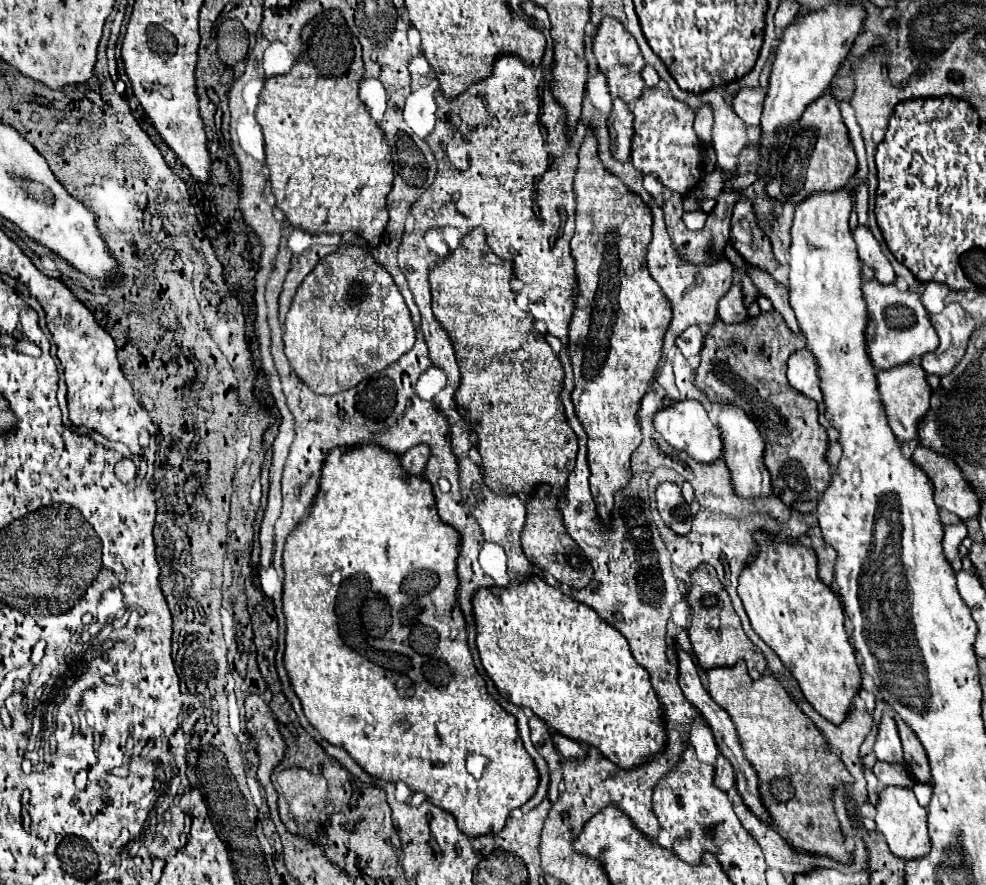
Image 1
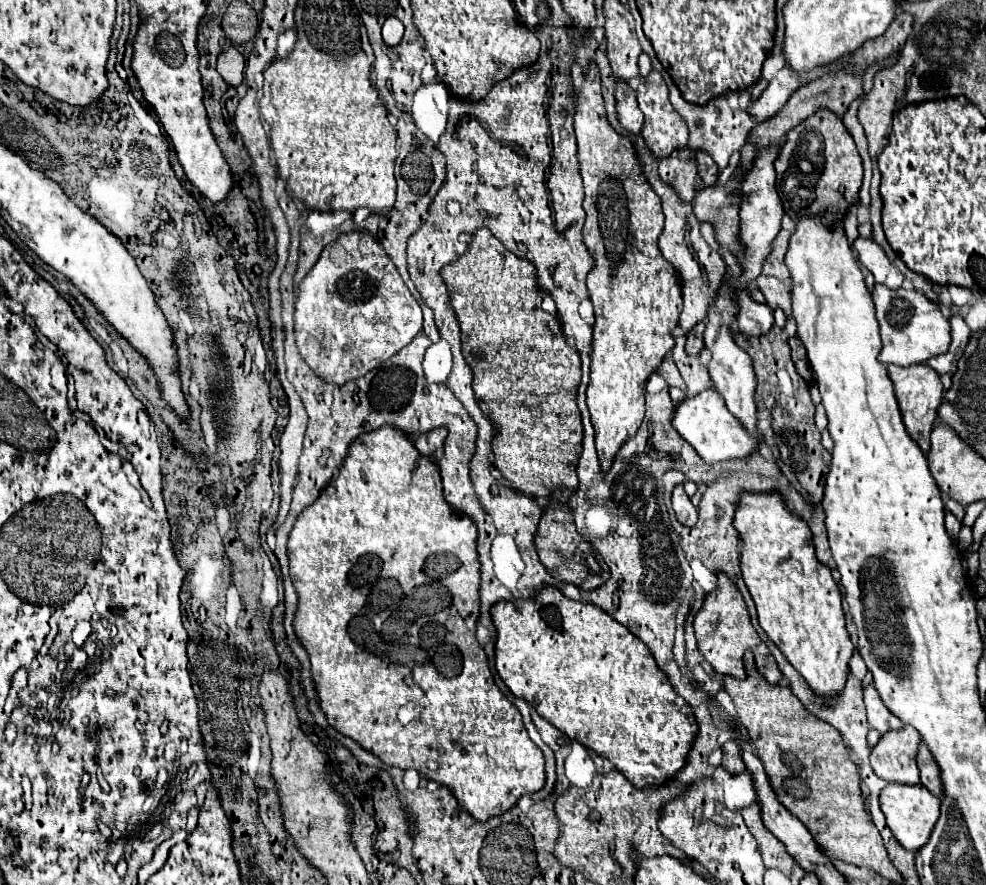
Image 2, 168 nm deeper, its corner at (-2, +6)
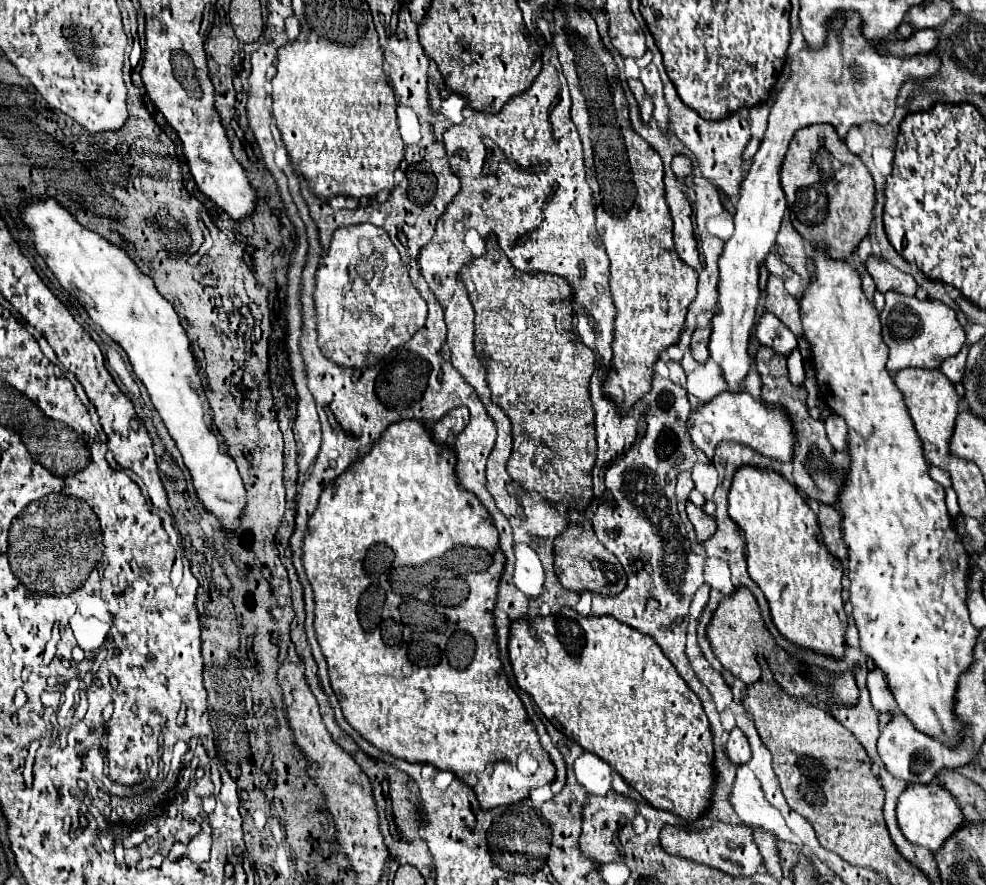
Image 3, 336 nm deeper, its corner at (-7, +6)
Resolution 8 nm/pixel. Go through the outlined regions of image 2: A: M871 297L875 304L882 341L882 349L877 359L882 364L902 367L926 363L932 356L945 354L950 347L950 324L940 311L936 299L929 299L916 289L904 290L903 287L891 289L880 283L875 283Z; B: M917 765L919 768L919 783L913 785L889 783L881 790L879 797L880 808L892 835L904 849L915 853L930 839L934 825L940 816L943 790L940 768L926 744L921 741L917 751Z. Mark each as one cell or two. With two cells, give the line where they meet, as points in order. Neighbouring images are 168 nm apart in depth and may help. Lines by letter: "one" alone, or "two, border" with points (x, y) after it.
A: one
B: two, border (919, 783), (930, 790), (940, 797)

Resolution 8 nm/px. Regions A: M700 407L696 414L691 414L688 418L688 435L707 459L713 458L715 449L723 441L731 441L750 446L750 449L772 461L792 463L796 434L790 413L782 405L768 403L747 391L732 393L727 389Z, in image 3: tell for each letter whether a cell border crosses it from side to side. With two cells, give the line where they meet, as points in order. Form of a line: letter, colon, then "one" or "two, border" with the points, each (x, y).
A: one

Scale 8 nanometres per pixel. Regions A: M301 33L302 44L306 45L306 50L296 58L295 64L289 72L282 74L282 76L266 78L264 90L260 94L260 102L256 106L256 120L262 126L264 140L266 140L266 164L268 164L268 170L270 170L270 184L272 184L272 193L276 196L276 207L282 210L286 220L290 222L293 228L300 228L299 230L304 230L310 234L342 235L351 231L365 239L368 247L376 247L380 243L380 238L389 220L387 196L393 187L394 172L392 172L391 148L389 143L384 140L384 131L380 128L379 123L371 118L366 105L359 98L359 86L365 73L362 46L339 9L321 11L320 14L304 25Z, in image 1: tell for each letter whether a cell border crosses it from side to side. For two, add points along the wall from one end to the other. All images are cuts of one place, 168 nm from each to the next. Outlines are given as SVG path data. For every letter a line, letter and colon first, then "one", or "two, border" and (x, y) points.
A: one

